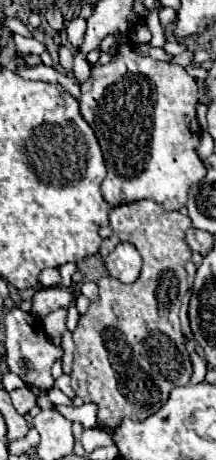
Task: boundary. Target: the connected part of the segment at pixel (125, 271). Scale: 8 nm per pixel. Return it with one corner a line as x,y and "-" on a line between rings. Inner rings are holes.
119,243
107,257
105,267
121,283
133,283
141,271
141,255
131,243

